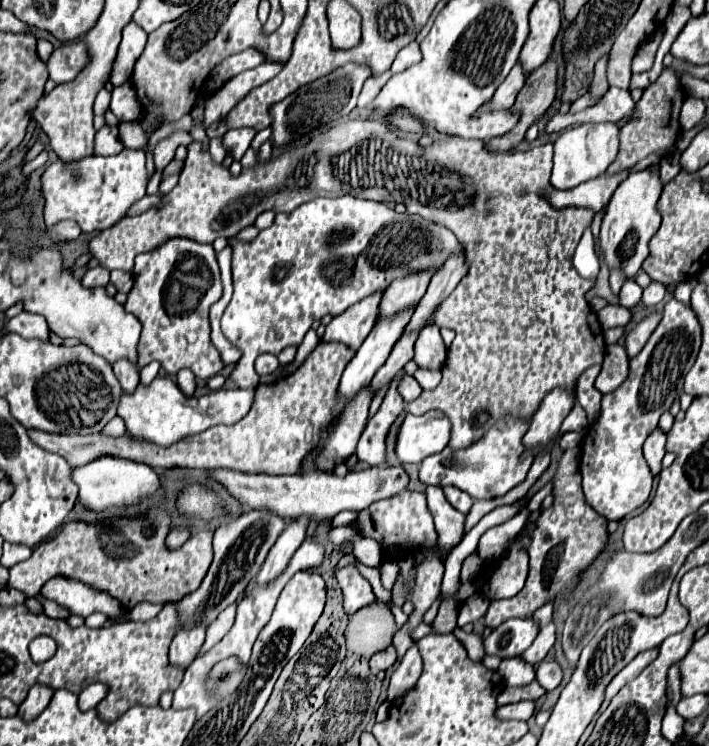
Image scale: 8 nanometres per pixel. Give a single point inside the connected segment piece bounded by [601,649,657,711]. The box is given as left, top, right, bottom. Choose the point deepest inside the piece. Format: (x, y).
(642, 660)

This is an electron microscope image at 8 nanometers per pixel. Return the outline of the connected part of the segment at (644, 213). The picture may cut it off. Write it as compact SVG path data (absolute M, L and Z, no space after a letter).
M653 171L631 173L615 189L615 193L607 205L607 213L603 217L601 231L599 231L599 251L603 255L603 263L609 269L623 271L627 279L635 277L637 271L641 269L641 263L649 255L649 241L651 241L653 233L659 229L661 217L657 213L655 205L659 201L661 189L663 189L663 185L659 181L659 173L653 173Z

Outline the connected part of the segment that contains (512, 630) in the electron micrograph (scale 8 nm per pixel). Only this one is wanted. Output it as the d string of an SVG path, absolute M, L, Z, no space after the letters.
M509 619L493 629L489 637L485 637L485 653L501 659L521 657L531 647L537 633L539 627L533 623L533 619Z

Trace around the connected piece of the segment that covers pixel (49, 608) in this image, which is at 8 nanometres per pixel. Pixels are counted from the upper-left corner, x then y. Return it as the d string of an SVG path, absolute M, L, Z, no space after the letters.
M40 593L35 596L41 603L44 609L44 614L53 619L67 619L71 613L65 607L61 607L57 603L45 599Z

